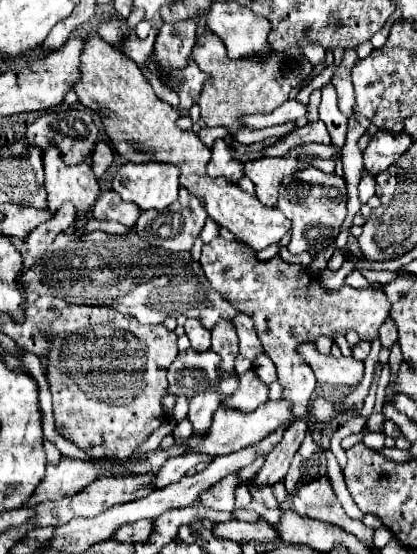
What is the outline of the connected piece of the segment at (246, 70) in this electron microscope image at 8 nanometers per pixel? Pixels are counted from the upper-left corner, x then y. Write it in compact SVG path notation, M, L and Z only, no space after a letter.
M199 27L197 31L197 41L191 57L199 69L207 73L207 81L199 97L201 117L209 127L227 127L231 137L243 129L243 117L255 113L271 113L283 105L289 99L291 89L301 85L313 69L313 65L301 55L301 47L289 47L281 53L271 53L271 57L261 59L261 63L257 59L233 61L227 57L225 45L221 45L221 41L217 41L217 37L213 37L213 33L209 33L205 27Z

